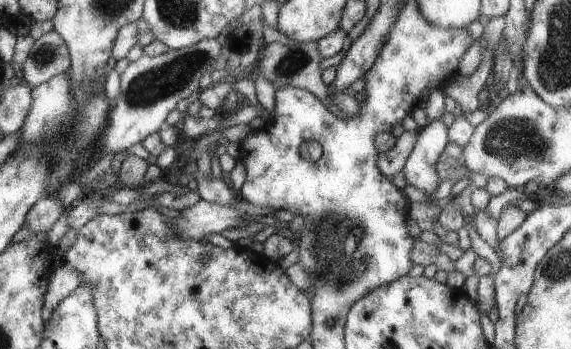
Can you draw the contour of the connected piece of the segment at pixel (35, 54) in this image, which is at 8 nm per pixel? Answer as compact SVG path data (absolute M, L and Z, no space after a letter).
M56 28L34 43L26 62L20 66L26 83L31 84L33 88L51 81L58 75L70 73L72 67L71 47Z

